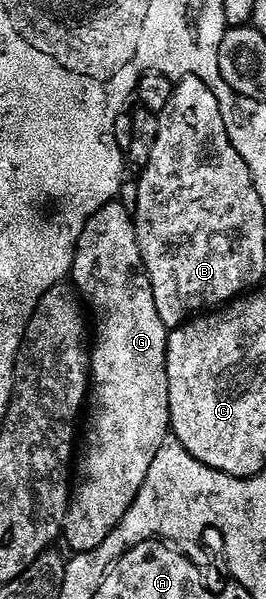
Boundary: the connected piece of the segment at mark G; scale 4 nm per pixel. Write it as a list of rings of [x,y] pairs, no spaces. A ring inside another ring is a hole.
[[[108,204],[100,211],[96,211],[96,215],[92,215],[88,219],[84,231],[78,237],[78,246],[76,247],[72,270],[72,284],[78,290],[79,298],[88,306],[89,312],[92,314],[93,324],[94,321],[98,324],[95,329],[94,326],[92,329],[92,352],[90,353],[90,385],[92,386],[88,393],[90,430],[86,433],[86,442],[83,445],[81,442],[80,445],[80,456],[76,461],[76,469],[77,472],[79,469],[82,474],[79,477],[77,474],[76,480],[73,482],[70,509],[66,513],[66,524],[64,526],[64,541],[71,545],[71,550],[74,553],[92,551],[96,547],[100,547],[100,543],[104,543],[104,539],[108,539],[108,535],[112,535],[112,531],[118,526],[120,519],[124,519],[124,515],[128,515],[128,507],[132,507],[136,495],[140,495],[140,487],[144,487],[144,479],[148,479],[148,470],[151,469],[152,462],[156,460],[156,451],[160,451],[160,447],[172,433],[170,427],[170,400],[168,399],[168,371],[166,370],[168,330],[164,319],[160,319],[160,315],[156,311],[156,295],[152,295],[152,283],[148,279],[148,271],[144,267],[144,259],[140,255],[140,243],[136,239],[136,227],[134,226],[131,210],[127,206],[125,209],[124,206],[118,204]]]

